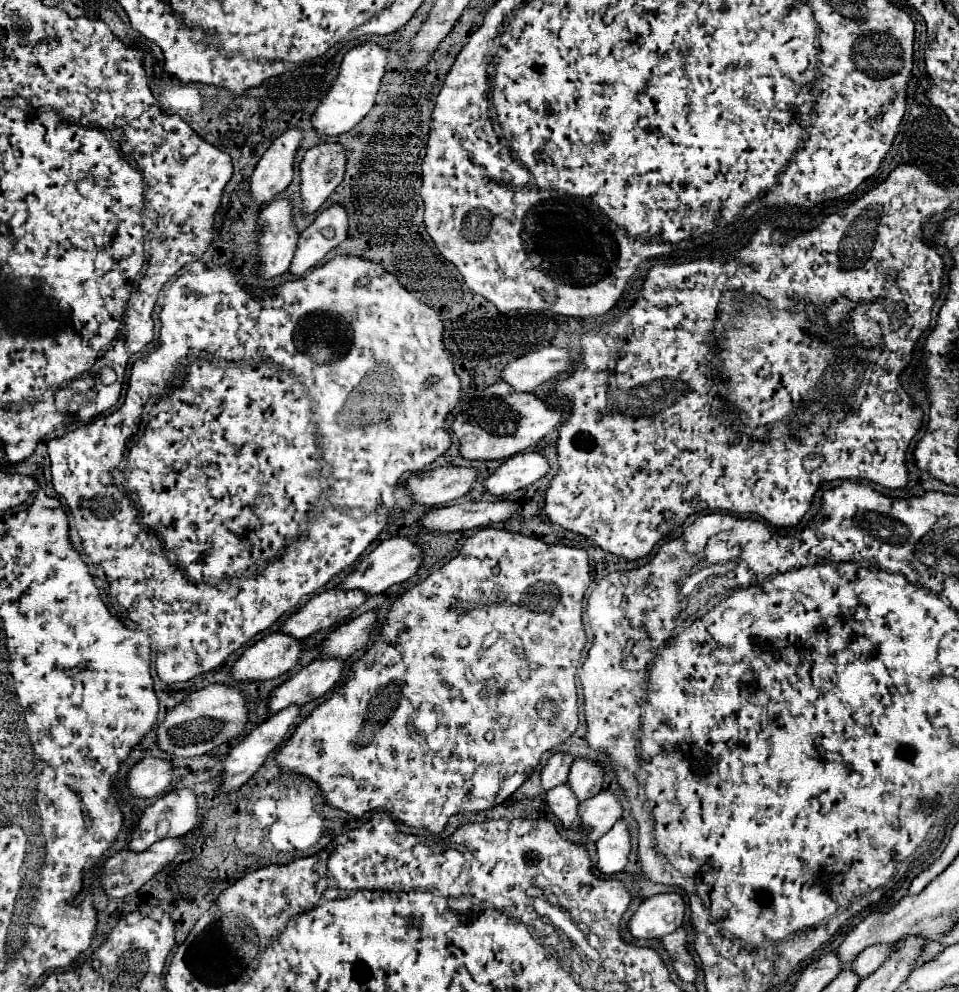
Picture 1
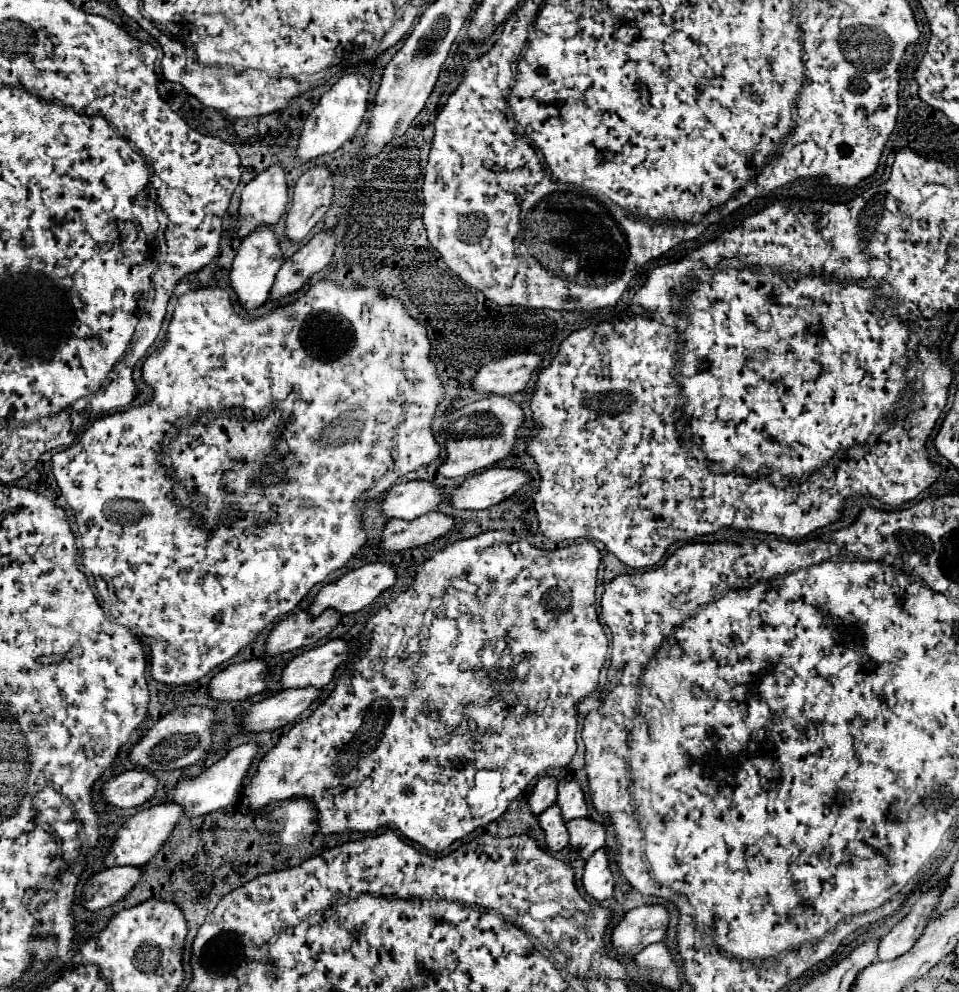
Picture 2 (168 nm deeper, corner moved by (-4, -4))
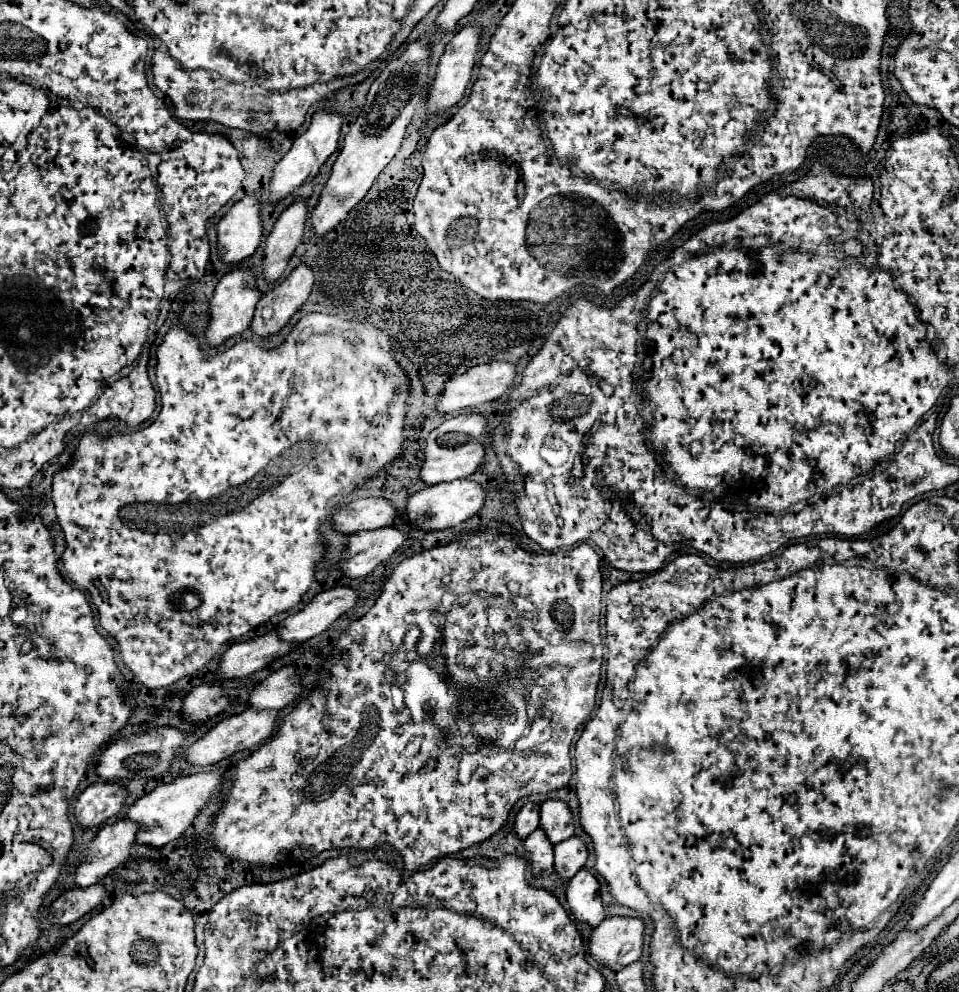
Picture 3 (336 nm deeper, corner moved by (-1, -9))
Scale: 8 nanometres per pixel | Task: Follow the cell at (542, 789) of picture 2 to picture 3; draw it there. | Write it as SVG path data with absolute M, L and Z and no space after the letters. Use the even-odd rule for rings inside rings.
M527 803L521 807L521 811L515 817L515 833L521 841L525 841L535 829L539 827L539 807L533 803Z

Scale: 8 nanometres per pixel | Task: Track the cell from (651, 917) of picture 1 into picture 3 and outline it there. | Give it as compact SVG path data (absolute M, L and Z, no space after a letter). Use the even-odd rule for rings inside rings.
M607 917L591 933L589 953L611 971L637 961L643 953L645 923L639 917Z

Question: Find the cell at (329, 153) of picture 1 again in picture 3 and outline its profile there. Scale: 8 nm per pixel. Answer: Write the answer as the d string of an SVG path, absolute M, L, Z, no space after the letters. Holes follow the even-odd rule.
M295 201L277 219L273 231L265 239L263 247L263 275L267 283L279 281L295 247L301 243L307 219L307 207L303 201Z

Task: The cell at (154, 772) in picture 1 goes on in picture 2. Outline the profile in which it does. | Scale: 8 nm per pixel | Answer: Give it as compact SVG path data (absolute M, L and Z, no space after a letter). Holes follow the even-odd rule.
M128 770L110 778L104 786L104 800L118 808L138 808L154 798L158 778L144 770Z

